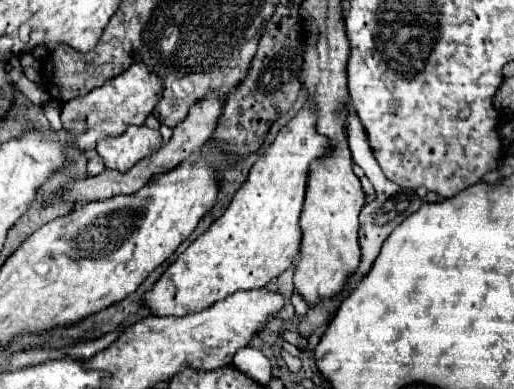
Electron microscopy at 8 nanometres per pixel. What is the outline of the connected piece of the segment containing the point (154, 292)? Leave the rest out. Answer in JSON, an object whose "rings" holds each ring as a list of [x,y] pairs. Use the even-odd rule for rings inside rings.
{"rings":[[[304,107],[290,123],[288,127],[280,129],[274,143],[268,147],[268,151],[252,165],[248,179],[244,185],[236,191],[232,203],[224,211],[222,217],[218,217],[206,233],[202,233],[164,273],[162,277],[152,285],[150,293],[144,293],[142,303],[150,309],[150,315],[166,317],[166,315],[186,315],[202,311],[210,305],[214,305],[220,299],[226,299],[228,295],[236,291],[252,291],[266,287],[272,279],[276,279],[280,273],[284,273],[296,253],[298,245],[302,241],[300,233],[300,211],[304,205],[304,193],[306,193],[306,179],[308,179],[308,167],[314,159],[320,159],[328,151],[328,139],[324,139],[314,129],[316,111],[312,107]]]}

